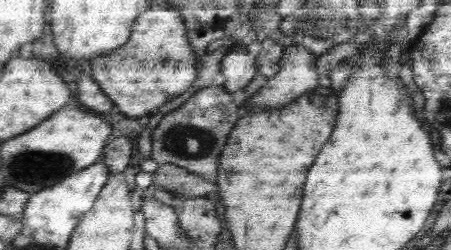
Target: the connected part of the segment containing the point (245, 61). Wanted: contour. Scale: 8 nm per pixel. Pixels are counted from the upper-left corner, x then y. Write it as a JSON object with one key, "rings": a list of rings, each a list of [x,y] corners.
{"rings":[[[236,45],[221,61],[221,73],[225,79],[222,87],[233,95],[239,95],[257,75],[256,60],[243,45]]]}

